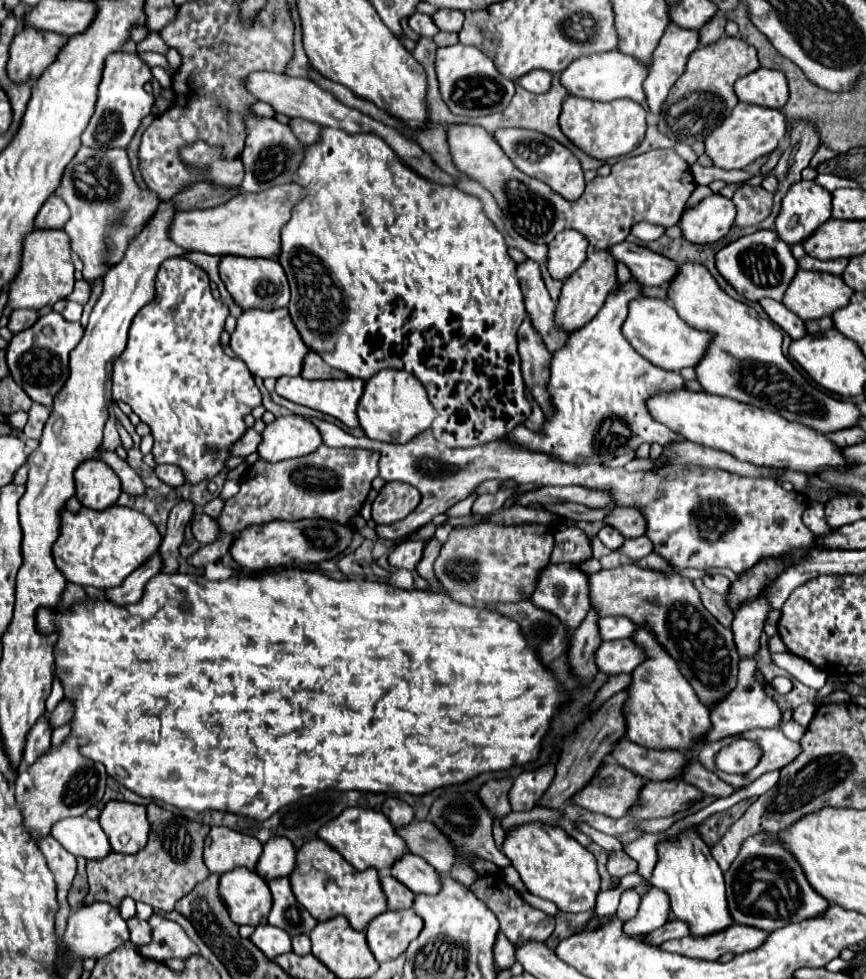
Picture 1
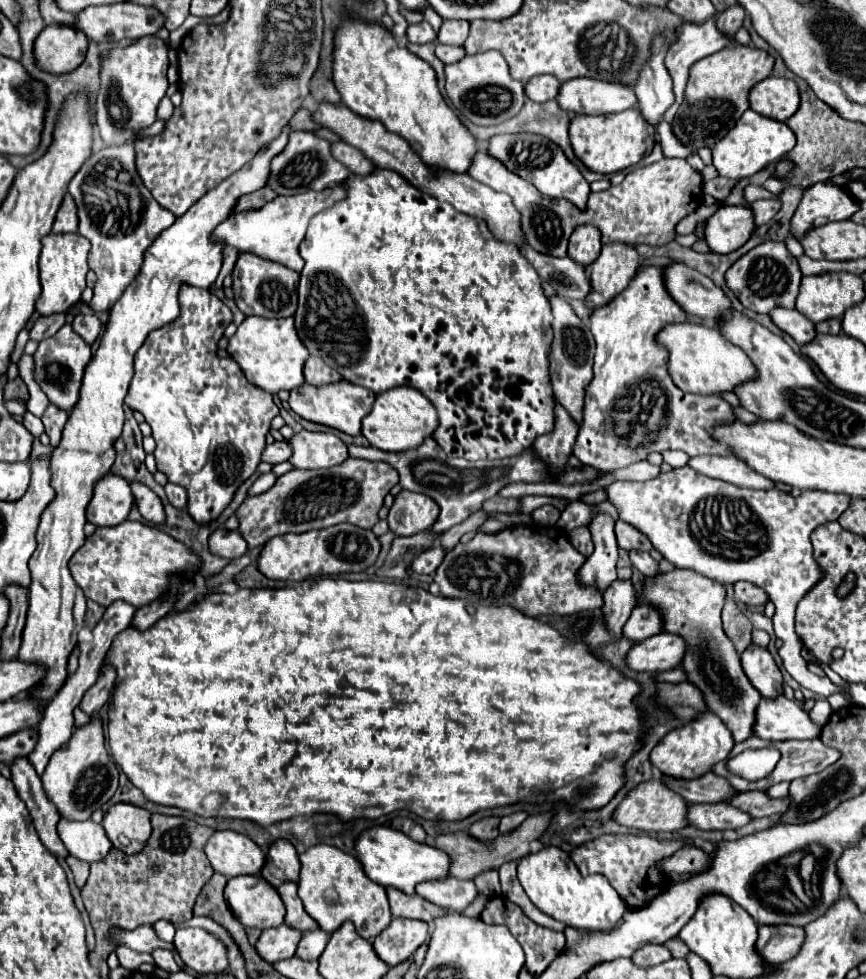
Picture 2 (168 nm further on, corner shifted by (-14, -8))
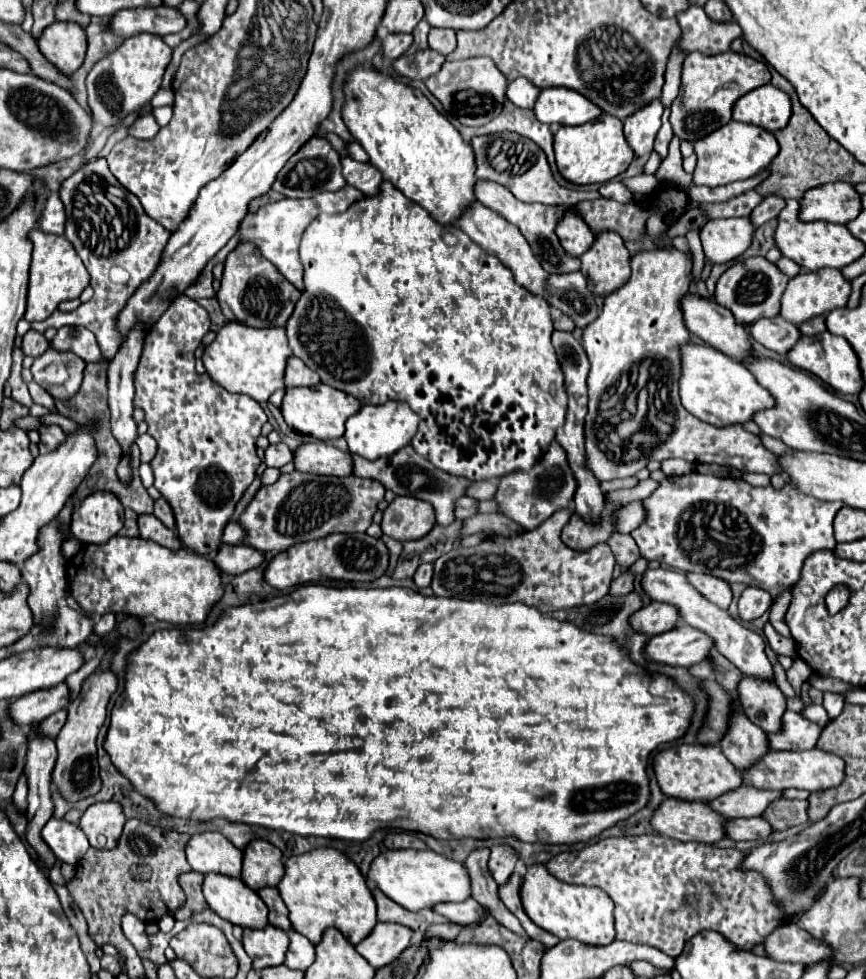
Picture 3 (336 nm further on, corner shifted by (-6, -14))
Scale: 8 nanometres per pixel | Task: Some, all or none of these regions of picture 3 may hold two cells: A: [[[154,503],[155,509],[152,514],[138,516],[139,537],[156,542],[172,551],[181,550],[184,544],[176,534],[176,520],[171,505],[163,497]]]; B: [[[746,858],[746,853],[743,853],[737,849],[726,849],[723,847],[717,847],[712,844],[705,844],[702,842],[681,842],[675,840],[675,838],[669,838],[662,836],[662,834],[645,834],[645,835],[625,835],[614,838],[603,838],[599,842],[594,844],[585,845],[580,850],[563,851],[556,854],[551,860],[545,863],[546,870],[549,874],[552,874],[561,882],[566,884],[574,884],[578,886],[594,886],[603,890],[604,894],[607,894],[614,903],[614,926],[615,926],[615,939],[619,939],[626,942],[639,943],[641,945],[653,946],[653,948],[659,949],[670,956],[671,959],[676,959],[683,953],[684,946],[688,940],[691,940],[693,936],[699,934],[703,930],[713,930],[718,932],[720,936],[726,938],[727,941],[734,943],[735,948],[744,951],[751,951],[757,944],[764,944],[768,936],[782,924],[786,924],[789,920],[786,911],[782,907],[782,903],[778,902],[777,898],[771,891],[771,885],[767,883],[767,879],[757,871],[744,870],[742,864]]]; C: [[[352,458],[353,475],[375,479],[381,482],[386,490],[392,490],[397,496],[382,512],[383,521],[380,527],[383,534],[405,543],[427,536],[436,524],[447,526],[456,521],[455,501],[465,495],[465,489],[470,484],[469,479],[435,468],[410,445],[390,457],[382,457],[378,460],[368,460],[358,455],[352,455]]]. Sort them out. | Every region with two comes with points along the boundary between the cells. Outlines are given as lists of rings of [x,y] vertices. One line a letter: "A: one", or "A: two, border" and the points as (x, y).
A: two, border (152, 515), (163, 522), (174, 530)
B: one
C: two, border (397, 496), (410, 495), (428, 501), (434, 510), (436, 523)

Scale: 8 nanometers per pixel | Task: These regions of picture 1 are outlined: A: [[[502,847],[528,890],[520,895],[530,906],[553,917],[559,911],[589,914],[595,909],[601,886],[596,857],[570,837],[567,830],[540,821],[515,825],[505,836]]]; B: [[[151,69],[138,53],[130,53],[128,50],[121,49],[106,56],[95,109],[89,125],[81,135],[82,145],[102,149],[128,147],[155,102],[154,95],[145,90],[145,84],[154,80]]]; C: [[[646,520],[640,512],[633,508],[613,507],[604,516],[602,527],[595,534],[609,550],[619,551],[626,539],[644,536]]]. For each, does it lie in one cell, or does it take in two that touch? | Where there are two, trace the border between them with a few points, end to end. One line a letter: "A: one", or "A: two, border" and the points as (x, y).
A: two, border (527, 891), (550, 900), (559, 910)
B: one
C: two, border (602, 525), (610, 524), (625, 539)

